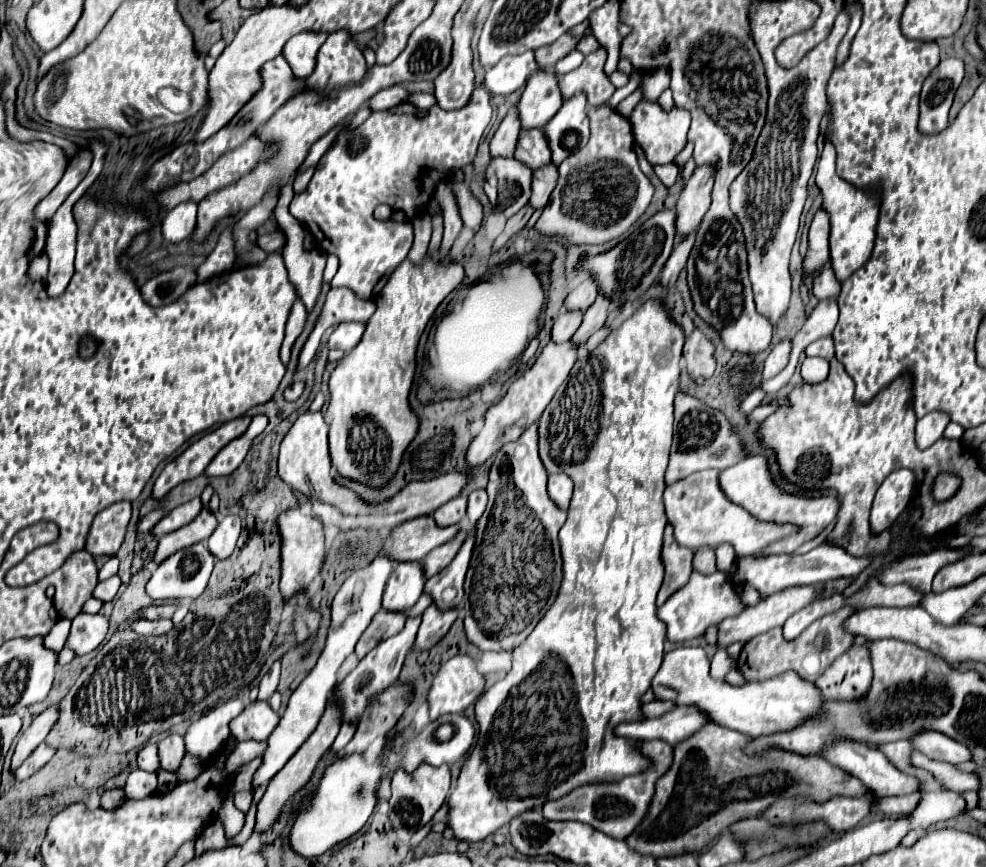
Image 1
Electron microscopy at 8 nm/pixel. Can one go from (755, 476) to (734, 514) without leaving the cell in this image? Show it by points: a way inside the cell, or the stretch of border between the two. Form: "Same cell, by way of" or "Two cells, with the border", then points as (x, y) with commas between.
Two cells, with the border (721, 472), (719, 478), (720, 487), (723, 487), (724, 493), (732, 503), (745, 507), (748, 513), (762, 521), (773, 521), (783, 524), (792, 523)

